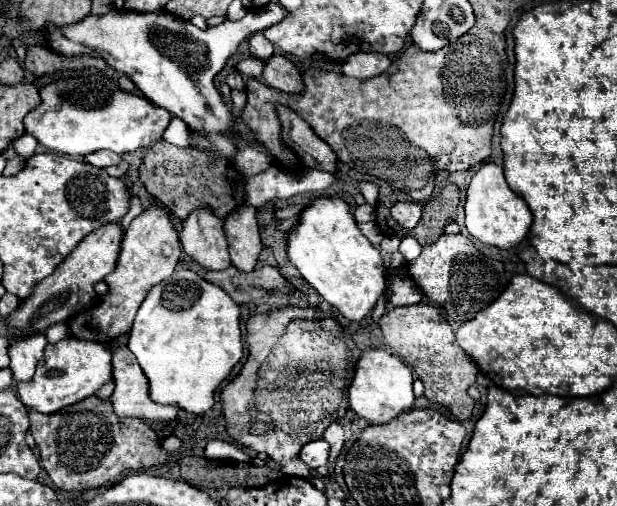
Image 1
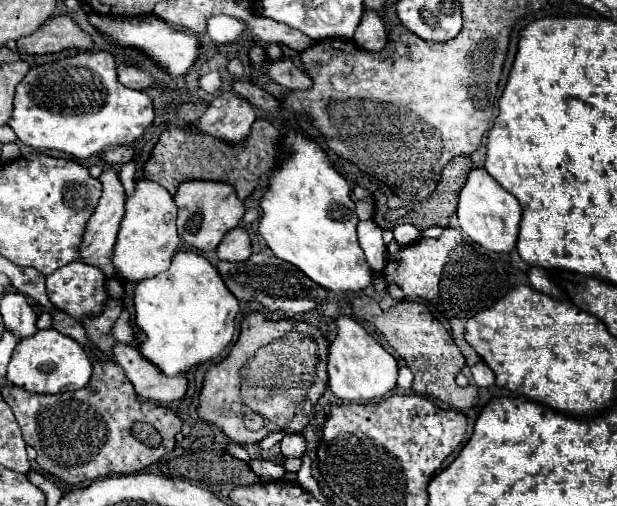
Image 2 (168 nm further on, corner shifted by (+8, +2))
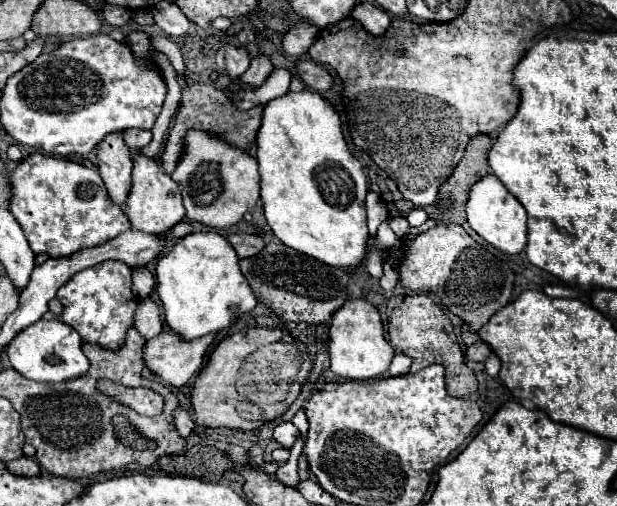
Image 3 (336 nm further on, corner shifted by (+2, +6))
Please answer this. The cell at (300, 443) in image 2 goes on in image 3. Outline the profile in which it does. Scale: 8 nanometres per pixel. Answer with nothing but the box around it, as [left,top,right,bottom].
[274,422,300,448]

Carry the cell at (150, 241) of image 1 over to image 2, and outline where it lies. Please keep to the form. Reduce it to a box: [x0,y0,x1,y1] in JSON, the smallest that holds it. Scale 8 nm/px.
[112,180,180,284]

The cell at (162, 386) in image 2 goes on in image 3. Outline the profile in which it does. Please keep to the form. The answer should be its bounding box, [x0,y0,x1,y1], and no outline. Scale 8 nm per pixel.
[146,330,218,388]

